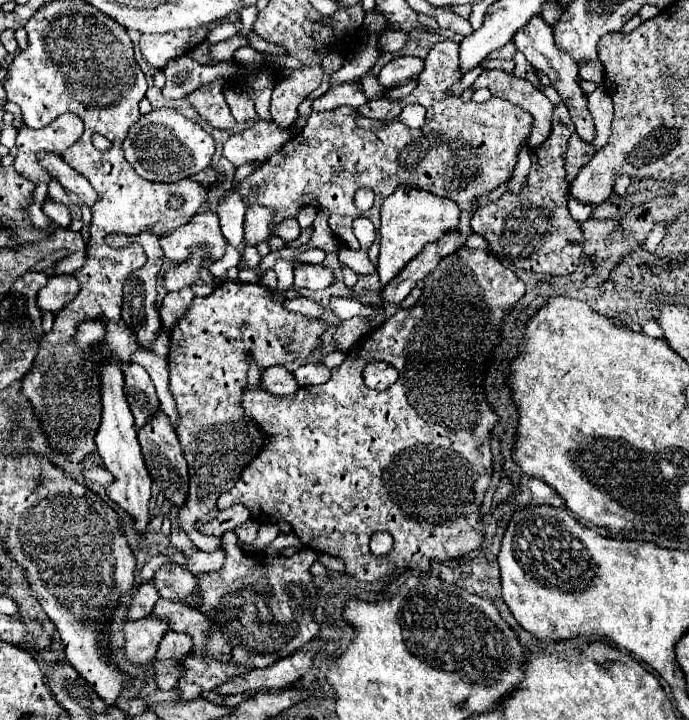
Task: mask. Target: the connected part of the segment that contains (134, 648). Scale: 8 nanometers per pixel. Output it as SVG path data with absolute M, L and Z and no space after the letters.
M155 615L137 619L137 621L127 621L125 623L125 657L137 665L147 665L155 659L157 647L163 639L163 635L169 631L169 621L167 619L157 619Z

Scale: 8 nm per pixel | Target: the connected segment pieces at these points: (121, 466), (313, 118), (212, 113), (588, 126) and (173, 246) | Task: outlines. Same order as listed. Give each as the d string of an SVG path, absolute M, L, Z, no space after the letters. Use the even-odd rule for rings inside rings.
M109 361L99 367L101 369L101 397L103 397L103 419L101 427L95 435L97 451L103 459L103 467L115 477L115 481L105 487L107 497L117 503L127 515L133 517L135 533L139 537L145 535L145 527L149 525L149 499L151 499L151 477L147 473L143 453L139 449L137 441L137 429L133 423L133 415L129 409L129 403L123 393L123 371L119 369L117 361Z
M447 39L437 43L429 55L425 57L425 69L419 75L419 83L413 89L411 95L405 99L391 101L387 97L381 99L371 99L363 107L337 107L331 111L321 111L321 113L311 113L307 119L307 125L291 139L287 145L275 153L271 159L267 159L259 171L251 173L237 185L233 185L233 191L241 195L243 203L247 207L251 205L263 205L273 213L271 219L271 231L285 219L297 217L299 209L309 205L313 209L321 209L329 215L327 223L333 231L333 235L347 245L349 249L361 249L357 243L357 237L351 231L351 223L365 215L359 211L353 203L353 195L357 189L367 187L375 193L375 205L367 211L367 217L379 227L379 209L385 197L389 197L397 187L413 187L413 189L423 189L439 197L447 197L459 205L461 211L475 211L475 201L499 185L507 183L513 175L513 169L517 165L519 151L523 145L529 141L531 129L533 129L533 117L525 109L499 99L491 97L485 103L475 103L475 101L463 101L459 95L449 95L451 85L461 81L459 73L459 43ZM409 103L419 103L427 109L427 119L421 129L409 129L405 123L399 121L399 115L405 105ZM357 117L379 117L385 121L381 129L363 129L357 125Z
M217 79L213 83L207 83L205 87L199 87L195 93L191 93L187 99L193 105L193 109L209 121L217 129L233 129L237 123L229 111L229 105L223 97L223 83L229 83L227 79Z
M533 17L523 29L517 31L517 49L525 55L525 59L537 71L545 73L551 79L551 87L561 95L561 99L565 101L565 105L569 109L569 115L571 115L571 119L575 123L575 129L577 129L577 135L585 143L591 145L593 139L595 139L595 125L593 125L593 117L591 117L591 113L587 109L587 95L583 95L583 91L579 87L579 65L567 53L561 53L555 47L551 27L541 17Z
M207 211L207 213L197 213L187 225L171 231L167 237L161 237L161 247L163 247L163 251L165 251L165 257L171 259L173 263L181 263L183 259L187 259L187 257L189 257L189 247L193 247L193 245L197 245L197 243L209 247L211 259L221 259L221 257L225 255L227 241L225 241L225 237L223 237L223 233L221 233L219 217L217 217L215 213L211 213L211 211Z

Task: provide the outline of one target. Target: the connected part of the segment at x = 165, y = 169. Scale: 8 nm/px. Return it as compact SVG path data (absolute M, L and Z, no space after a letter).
M155 109L139 117L139 121L131 127L123 143L123 151L125 159L143 179L157 183L175 183L203 171L211 163L211 157L215 153L215 139L175 109Z

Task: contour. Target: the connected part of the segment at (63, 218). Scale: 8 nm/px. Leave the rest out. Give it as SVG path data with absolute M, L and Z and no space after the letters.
M45 201L43 203L43 211L47 217L51 217L55 223L59 223L61 227L69 227L71 223L71 213L69 207L63 203L55 203L55 201Z

